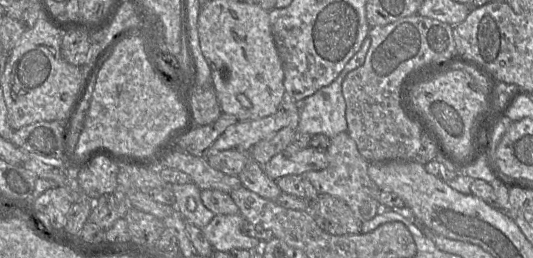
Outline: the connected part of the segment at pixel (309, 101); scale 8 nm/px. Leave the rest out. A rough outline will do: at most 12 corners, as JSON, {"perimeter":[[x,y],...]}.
{"perimeter":[[371,39],[331,84],[298,103],[298,132],[348,131],[342,84],[364,64]]}

